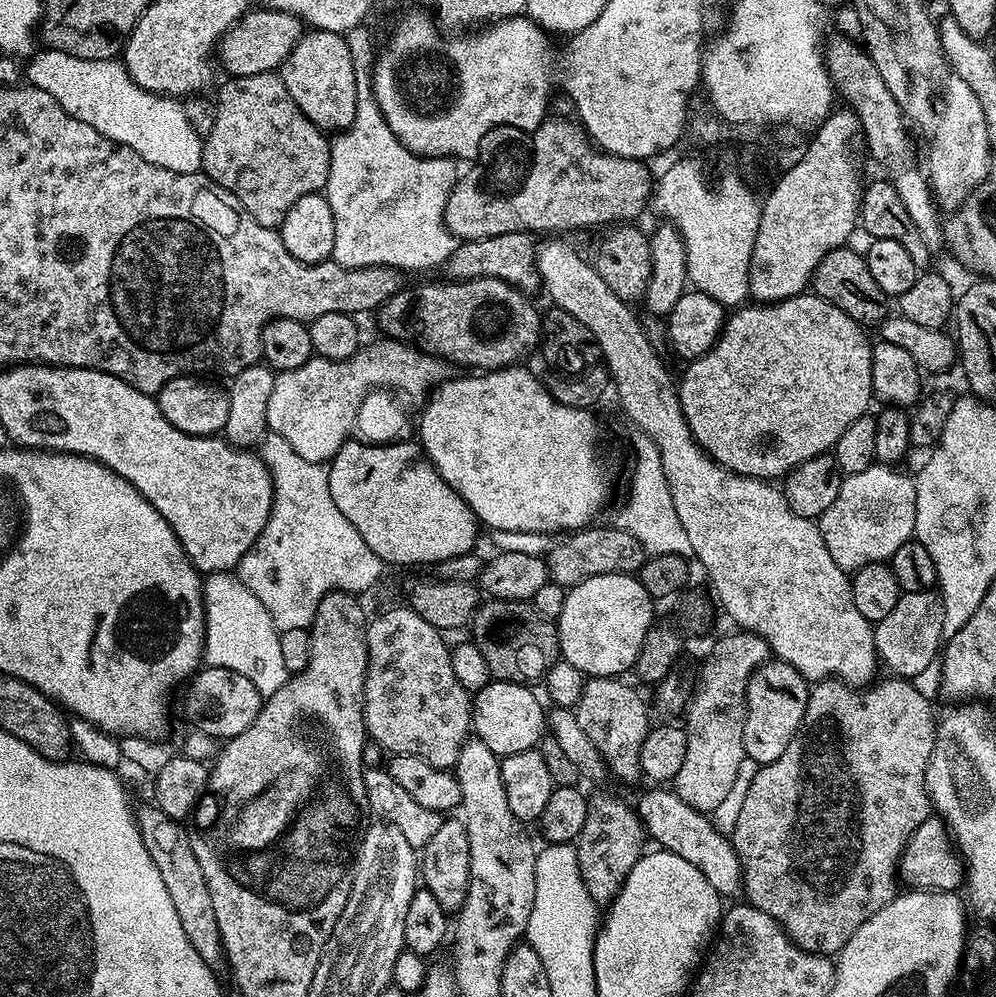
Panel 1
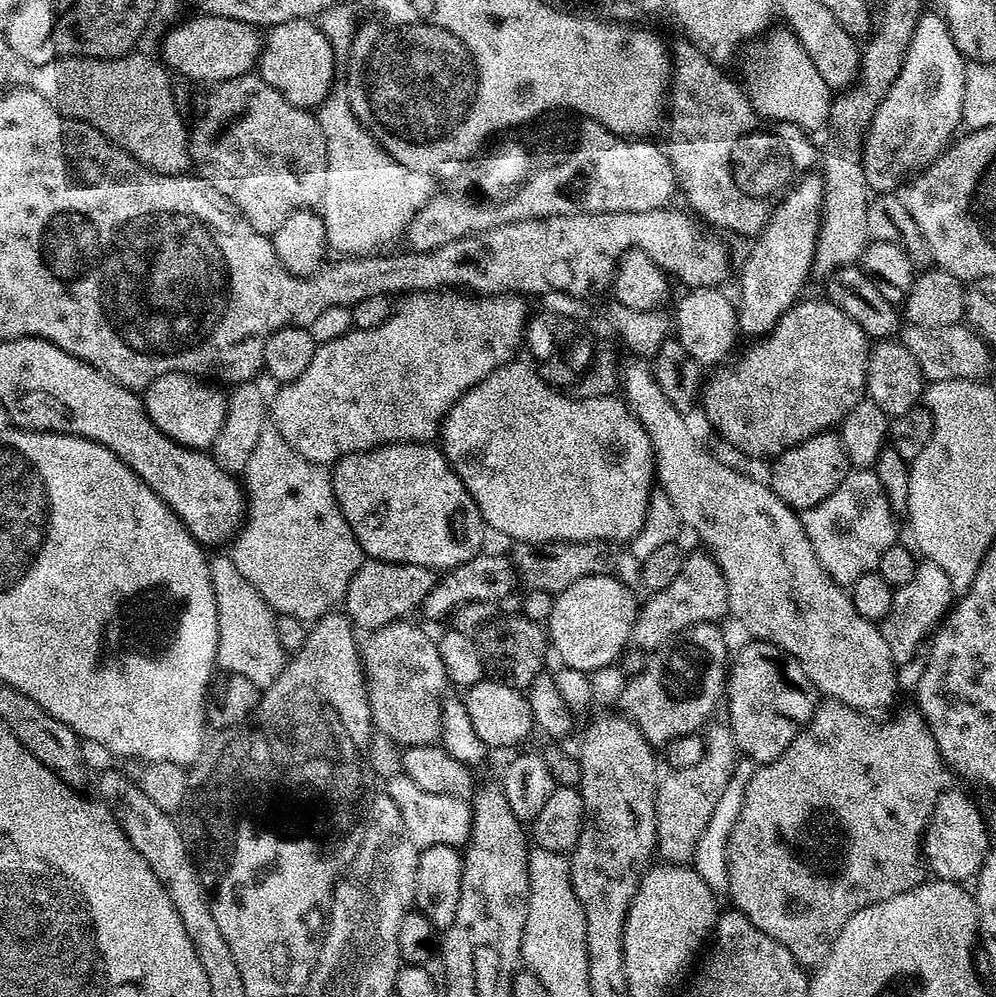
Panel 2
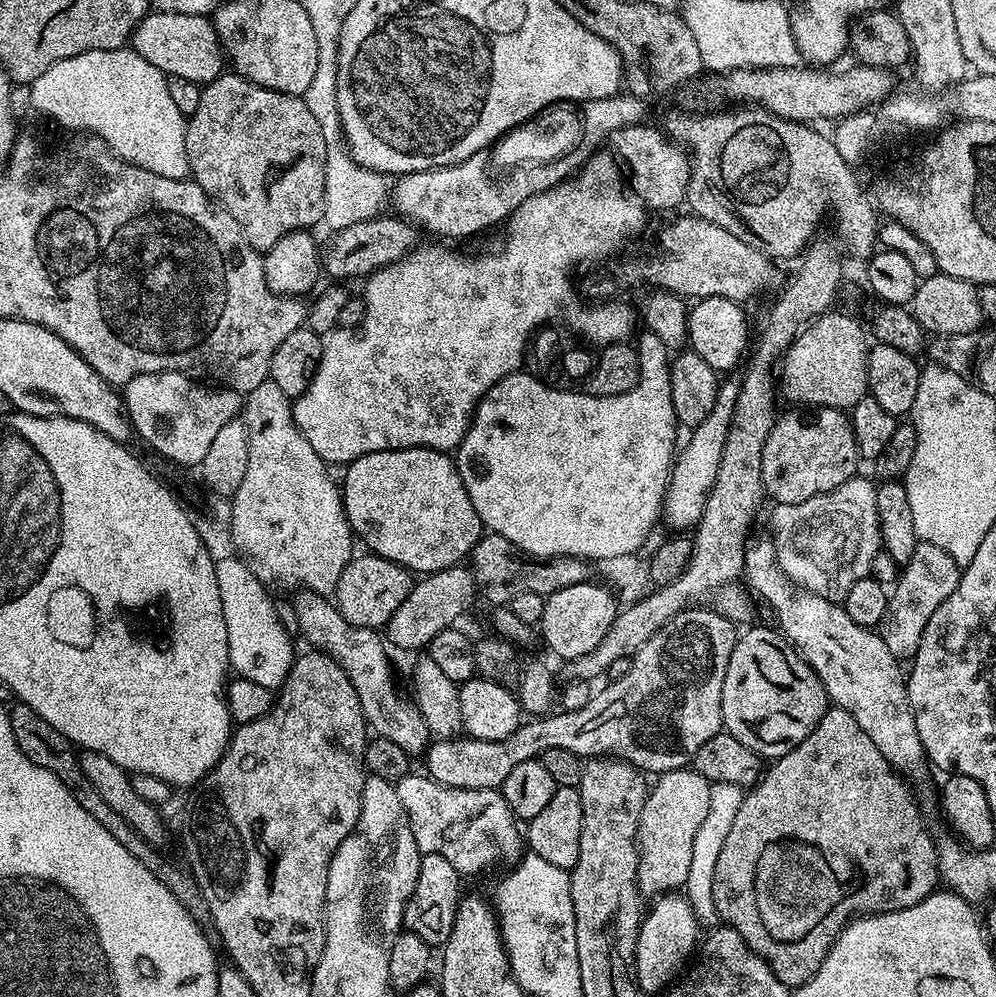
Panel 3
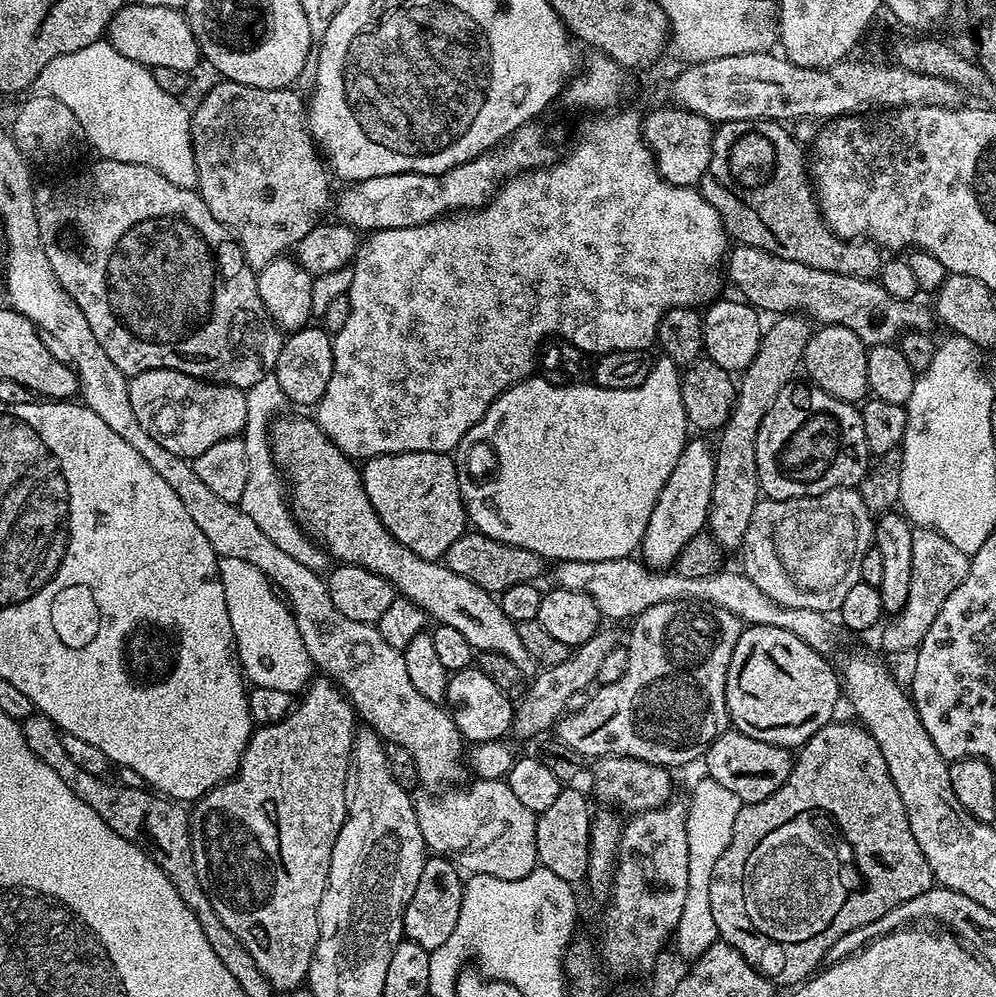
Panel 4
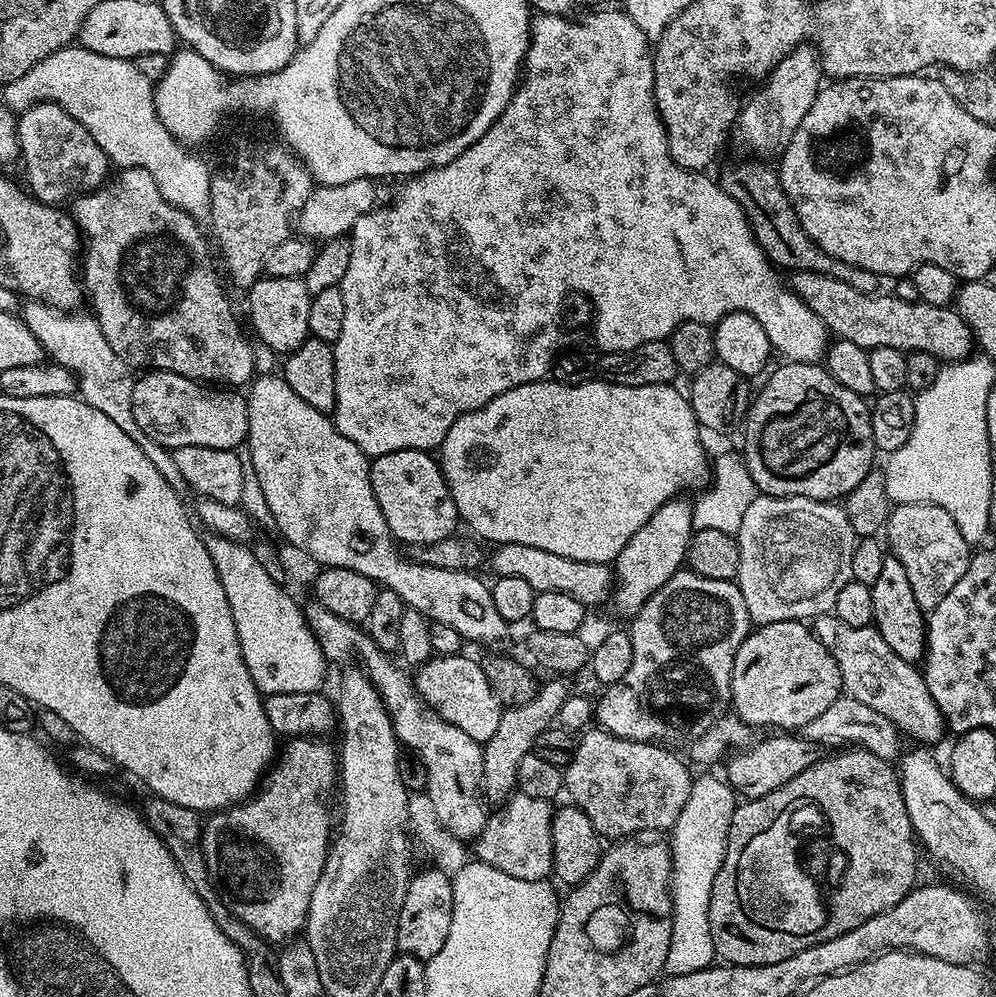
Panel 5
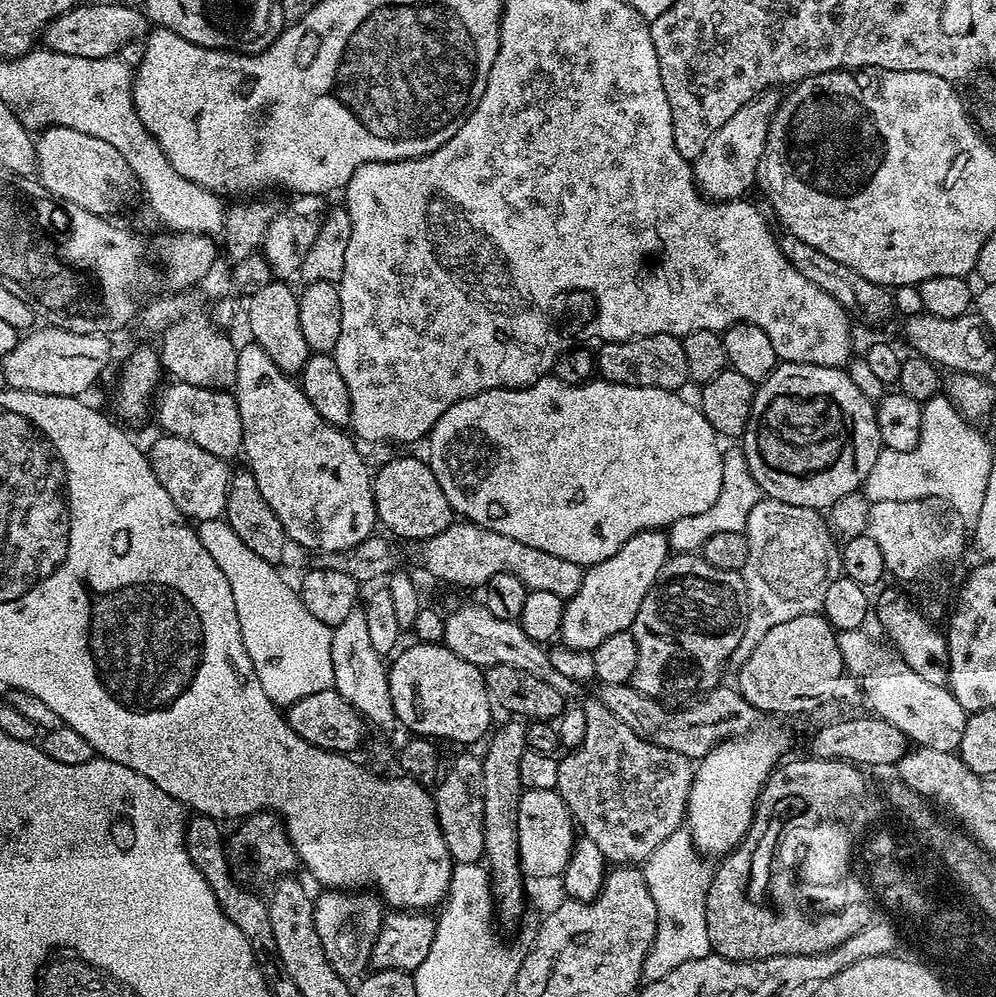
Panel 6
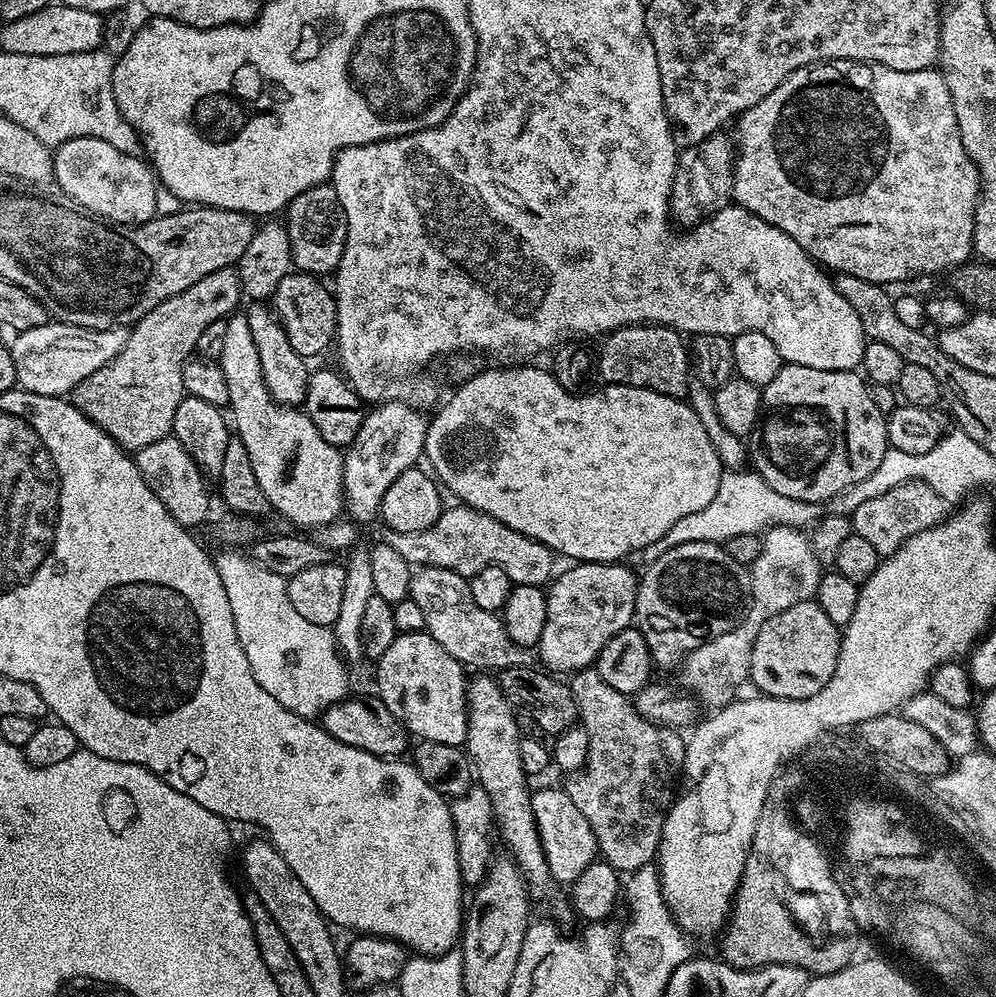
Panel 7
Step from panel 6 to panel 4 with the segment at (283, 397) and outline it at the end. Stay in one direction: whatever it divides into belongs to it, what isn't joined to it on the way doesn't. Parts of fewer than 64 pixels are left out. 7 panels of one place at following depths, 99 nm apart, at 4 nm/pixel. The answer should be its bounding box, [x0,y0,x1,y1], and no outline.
[270,414,538,678]

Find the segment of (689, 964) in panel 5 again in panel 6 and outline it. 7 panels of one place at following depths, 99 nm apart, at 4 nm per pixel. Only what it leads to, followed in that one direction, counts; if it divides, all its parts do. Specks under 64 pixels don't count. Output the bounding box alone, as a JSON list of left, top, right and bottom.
[642,826,714,981]

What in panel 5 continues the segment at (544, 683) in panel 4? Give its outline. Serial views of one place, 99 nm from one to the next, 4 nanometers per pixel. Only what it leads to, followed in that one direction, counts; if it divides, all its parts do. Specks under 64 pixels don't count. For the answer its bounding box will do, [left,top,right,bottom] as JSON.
[482,678,570,806]

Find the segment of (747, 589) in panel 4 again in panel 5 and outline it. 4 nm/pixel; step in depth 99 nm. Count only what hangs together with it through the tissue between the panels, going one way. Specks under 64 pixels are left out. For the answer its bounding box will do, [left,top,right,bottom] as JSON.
[491,544,944,746]

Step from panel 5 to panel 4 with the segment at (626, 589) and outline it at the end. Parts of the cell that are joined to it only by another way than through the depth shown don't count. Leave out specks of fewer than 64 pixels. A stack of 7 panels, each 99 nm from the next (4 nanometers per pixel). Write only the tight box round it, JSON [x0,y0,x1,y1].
[638,438,716,570]

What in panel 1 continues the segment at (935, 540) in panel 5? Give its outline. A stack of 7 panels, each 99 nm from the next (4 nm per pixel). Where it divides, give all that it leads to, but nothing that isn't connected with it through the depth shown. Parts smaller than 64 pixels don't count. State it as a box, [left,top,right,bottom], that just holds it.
[872,591,944,678]

